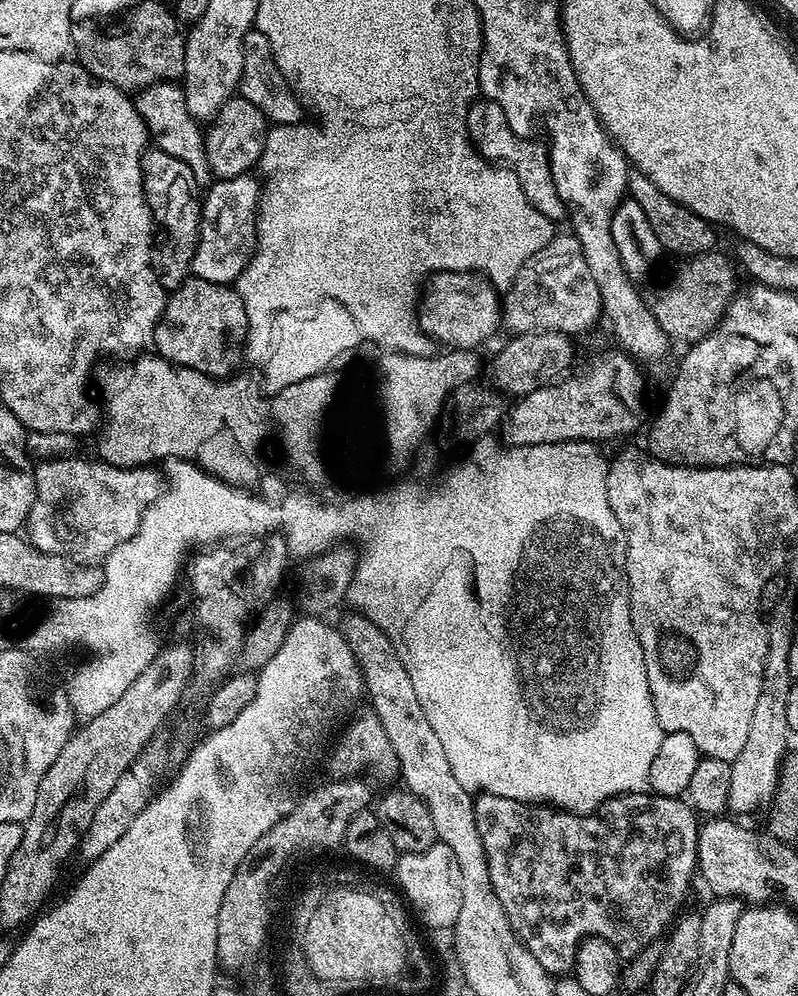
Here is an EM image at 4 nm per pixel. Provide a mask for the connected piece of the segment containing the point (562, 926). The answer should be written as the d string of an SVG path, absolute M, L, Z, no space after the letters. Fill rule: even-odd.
M641 790L610 799L606 803L601 804L594 812L577 814L575 812L557 810L544 802L502 798L501 796L481 791L475 797L472 809L474 810L474 818L478 826L478 834L482 838L482 846L485 850L494 894L510 922L513 934L520 940L526 951L534 954L536 961L549 974L564 974L567 973L564 972L567 968L569 970L573 967L574 956L572 951L577 947L581 938L600 936L603 939L605 936L612 936L609 944L613 946L624 946L624 936L631 936L631 938L636 940L637 938L632 935L632 928L636 928L636 924L640 924L640 920L644 920L644 916L648 916L648 908L652 908L652 904L656 904L656 900L667 901L675 888L683 886L684 879L687 878L690 868L694 862L696 863L698 850L698 824L696 828L696 819L698 819L698 816L683 799L674 796L657 796L651 791Z

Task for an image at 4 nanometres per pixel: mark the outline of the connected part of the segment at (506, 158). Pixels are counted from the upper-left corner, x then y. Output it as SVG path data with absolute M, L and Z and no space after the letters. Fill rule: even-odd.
M477 99L468 112L468 137L481 157L497 166L511 168L516 173L526 198L545 218L553 222L559 222L563 216L565 219L566 205L554 186L552 161L545 145L543 148L532 140L520 141L516 132L519 131L509 124L506 114L502 114L502 106L498 106L496 100Z

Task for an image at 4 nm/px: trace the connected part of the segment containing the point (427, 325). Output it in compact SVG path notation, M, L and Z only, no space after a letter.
M438 272L435 273L427 281L426 284L426 291L423 293L422 296L422 316L424 312L424 324L422 320L422 328L425 333L430 334L432 332L431 339L433 341L436 340L449 340L450 343L452 343L451 347L456 350L472 350L475 349L477 346L475 344L480 344L483 342L483 340L488 340L491 338L492 335L496 332L496 327L499 329L502 324L502 300L501 297L498 295L497 289L494 287L491 280L485 278L483 275L477 274L475 272Z

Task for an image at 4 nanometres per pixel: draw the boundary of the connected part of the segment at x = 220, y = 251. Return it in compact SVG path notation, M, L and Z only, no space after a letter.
M251 175L233 180L216 180L203 193L200 206L200 233L196 235L196 249L190 269L197 280L231 285L240 279L246 263L243 248L253 243L258 215L258 184Z

